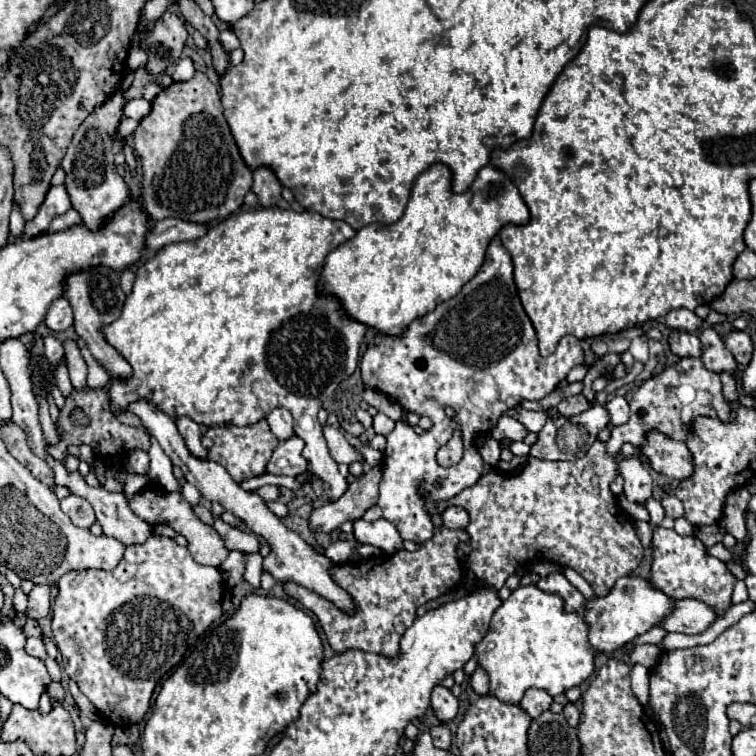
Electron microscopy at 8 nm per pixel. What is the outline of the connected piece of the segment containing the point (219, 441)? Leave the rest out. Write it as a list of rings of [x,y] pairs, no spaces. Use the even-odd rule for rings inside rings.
[[[260,420],[254,426],[244,426],[244,428],[240,428],[240,426],[210,428],[206,432],[206,436],[210,436],[214,440],[214,446],[208,450],[208,458],[222,464],[228,470],[228,474],[232,476],[232,480],[238,484],[264,472],[264,466],[268,464],[274,448],[280,444],[280,440],[270,432],[266,420]]]

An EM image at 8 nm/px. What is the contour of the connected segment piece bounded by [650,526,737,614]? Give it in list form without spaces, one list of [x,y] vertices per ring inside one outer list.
[[[658,526],[654,528],[652,548],[654,548],[654,562],[650,574],[652,586],[660,588],[664,594],[676,600],[682,598],[704,600],[706,604],[714,606],[718,614],[722,614],[722,608],[730,608],[730,594],[737,580],[728,572],[724,562],[706,554],[706,546],[696,536],[680,536],[674,530]]]

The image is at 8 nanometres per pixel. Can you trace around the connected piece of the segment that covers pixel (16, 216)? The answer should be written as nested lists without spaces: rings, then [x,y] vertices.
[[[14,202],[12,214],[10,214],[10,234],[18,236],[18,234],[22,234],[22,230],[24,230],[24,218],[22,218],[22,212],[20,212],[18,204]]]

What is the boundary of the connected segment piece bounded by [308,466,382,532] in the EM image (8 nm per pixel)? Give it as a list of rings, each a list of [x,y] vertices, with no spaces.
[[[374,466],[360,478],[348,484],[348,490],[334,502],[316,508],[310,516],[310,528],[332,532],[348,520],[358,520],[364,512],[378,502],[378,482],[382,478],[382,468]]]

